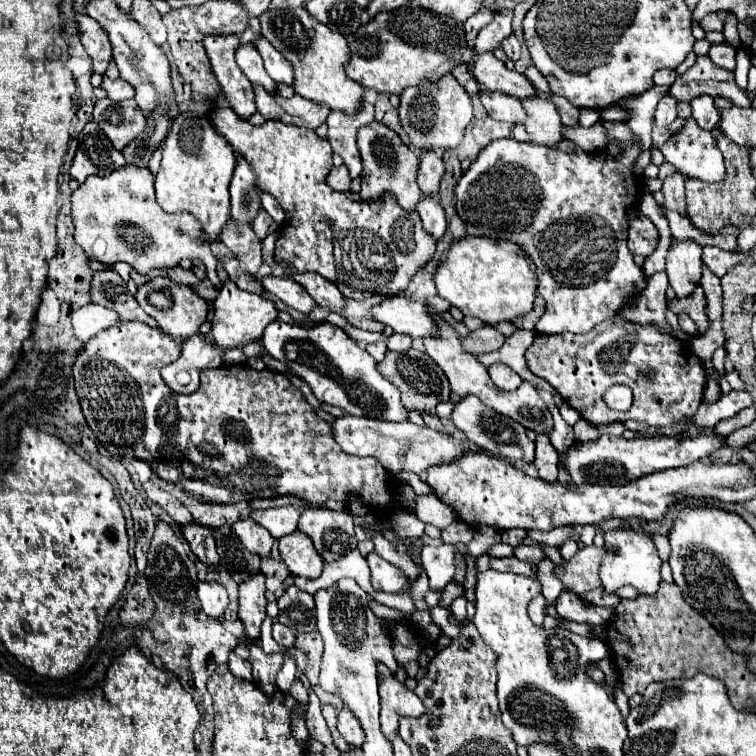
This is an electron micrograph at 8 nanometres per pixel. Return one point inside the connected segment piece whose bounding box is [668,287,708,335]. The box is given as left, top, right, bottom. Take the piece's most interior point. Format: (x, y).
(693, 306)

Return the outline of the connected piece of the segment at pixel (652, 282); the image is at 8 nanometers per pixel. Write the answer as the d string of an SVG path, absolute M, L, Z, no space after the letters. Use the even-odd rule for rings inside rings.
M666 273L652 275L640 299L626 307L622 311L622 317L638 325L656 325L656 329L660 329L662 333L674 335L670 323L666 321L666 289L668 289Z

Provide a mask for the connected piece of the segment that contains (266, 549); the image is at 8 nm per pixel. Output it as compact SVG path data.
M248 517L248 519L236 521L236 525L232 525L232 527L234 527L234 533L240 537L240 541L244 543L244 547L248 551L258 553L260 557L268 557L270 555L274 537L262 525L256 525L256 521L252 521Z

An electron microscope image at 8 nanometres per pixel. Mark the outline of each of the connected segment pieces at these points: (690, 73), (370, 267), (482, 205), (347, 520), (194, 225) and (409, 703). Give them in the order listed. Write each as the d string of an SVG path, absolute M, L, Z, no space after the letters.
M708 55L698 57L686 73L678 75L670 89L670 95L674 95L678 101L692 101L698 95L710 95L730 99L738 107L752 105L746 91L736 85L734 73L712 63Z
M216 105L210 117L218 133L222 133L230 141L234 151L244 157L252 165L252 169L256 169L258 191L270 193L286 213L286 223L274 251L276 261L280 261L282 265L292 265L298 271L316 271L332 281L342 295L364 301L376 293L380 297L398 295L408 287L408 283L424 267L424 263L432 259L436 251L436 239L430 233L424 233L420 215L416 211L402 209L398 201L390 197L390 193L386 193L386 197L378 201L362 201L360 195L354 191L342 193L328 187L326 177L332 169L332 147L328 145L328 139L320 139L310 129L286 125L276 119L270 119L262 127L256 127L248 121L242 121L232 107Z
M600 119L608 143L616 141L620 157L612 157L608 149L584 151L574 147L572 151L550 149L536 143L522 143L514 137L496 139L484 147L478 159L462 175L456 185L456 211L466 221L468 235L476 237L500 237L520 245L538 267L538 293L546 301L544 315L536 321L536 333L588 333L594 325L614 317L636 293L646 285L646 275L640 265L634 263L628 251L628 207L634 207L642 195L642 177L634 175L634 163L642 153L638 137L626 123Z
M308 507L298 521L298 529L314 541L314 547L324 561L334 561L358 545L354 521L342 511Z
M120 167L108 177L88 177L74 193L72 193L72 219L76 225L76 243L84 249L90 259L102 263L118 263L124 261L132 265L140 273L148 273L150 269L168 269L178 265L182 259L199 259L205 264L207 277L216 289L220 289L220 279L216 275L218 261L210 251L210 241L204 241L204 229L200 229L200 221L192 217L192 213L164 213L154 197L154 175L148 169L140 167Z
M378 663L378 693L380 693L380 723L382 733L392 739L398 733L400 717L420 717L424 713L424 705L420 697L410 691L404 683L396 679L396 675L386 669L386 665Z

